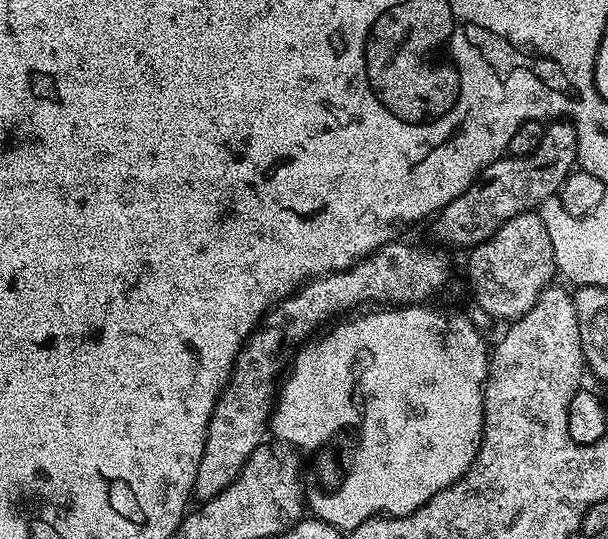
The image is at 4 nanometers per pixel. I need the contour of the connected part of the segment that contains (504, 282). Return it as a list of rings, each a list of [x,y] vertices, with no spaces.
[[[535,211],[509,219],[488,241],[474,246],[466,257],[467,281],[476,303],[502,323],[525,315],[537,303],[541,291],[552,284],[551,276],[557,273],[549,231],[545,231],[545,223]]]

